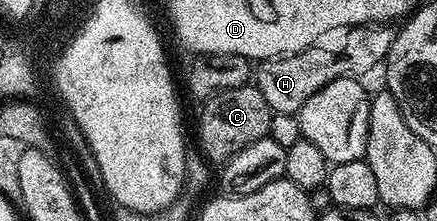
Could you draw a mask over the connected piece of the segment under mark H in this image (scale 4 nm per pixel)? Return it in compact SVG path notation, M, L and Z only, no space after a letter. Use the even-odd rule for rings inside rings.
M380 24L373 32L367 32L367 30L355 32L355 38L351 38L344 52L327 52L321 44L316 44L300 53L266 59L258 65L255 84L262 92L272 113L298 113L304 106L305 100L313 96L314 92L319 91L325 84L339 78L359 77L373 65L384 61L391 50L394 35L392 27Z

